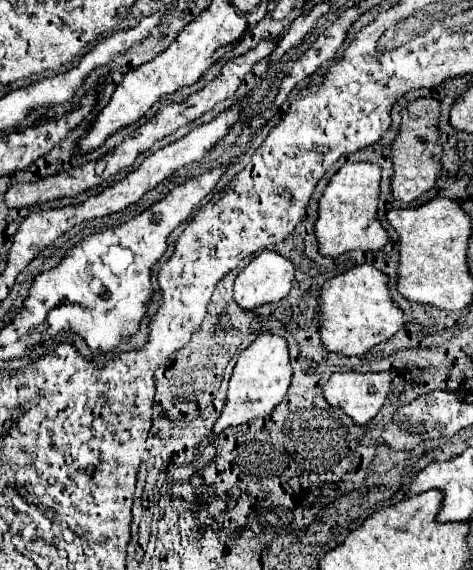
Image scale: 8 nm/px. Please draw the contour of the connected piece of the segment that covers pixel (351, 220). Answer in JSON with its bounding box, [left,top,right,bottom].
[316,163,390,255]

